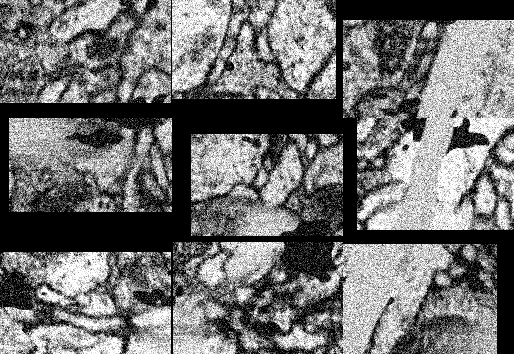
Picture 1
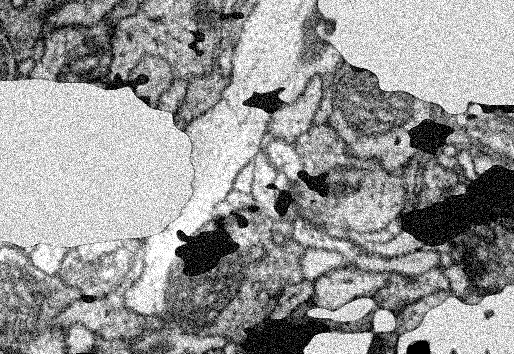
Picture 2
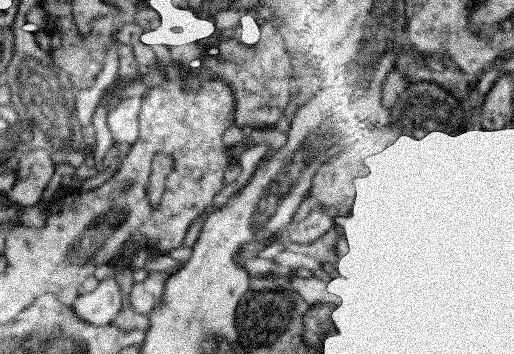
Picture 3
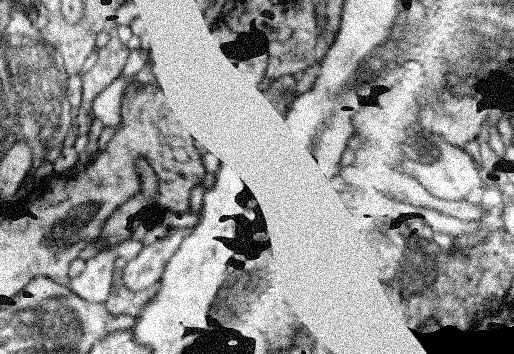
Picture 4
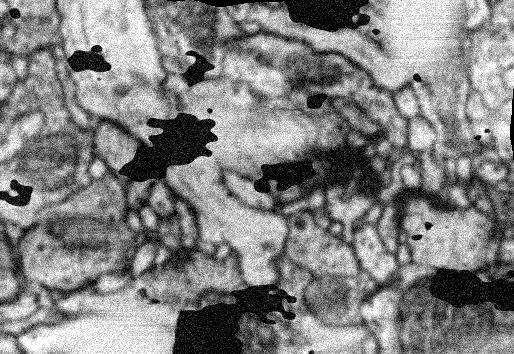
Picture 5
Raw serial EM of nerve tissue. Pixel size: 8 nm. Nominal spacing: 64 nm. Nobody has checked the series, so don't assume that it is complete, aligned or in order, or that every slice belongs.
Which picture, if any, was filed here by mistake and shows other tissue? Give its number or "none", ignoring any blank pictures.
none

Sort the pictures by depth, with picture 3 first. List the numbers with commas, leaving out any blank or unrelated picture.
3, 4, 2, 1, 5

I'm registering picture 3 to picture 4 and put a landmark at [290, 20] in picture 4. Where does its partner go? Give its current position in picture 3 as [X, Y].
[264, 70]

